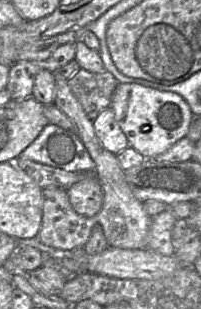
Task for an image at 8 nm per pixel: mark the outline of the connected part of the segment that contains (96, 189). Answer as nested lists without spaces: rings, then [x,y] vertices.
[[[95,172],[73,184],[67,193],[73,209],[80,215],[92,217],[102,208],[103,190]]]

